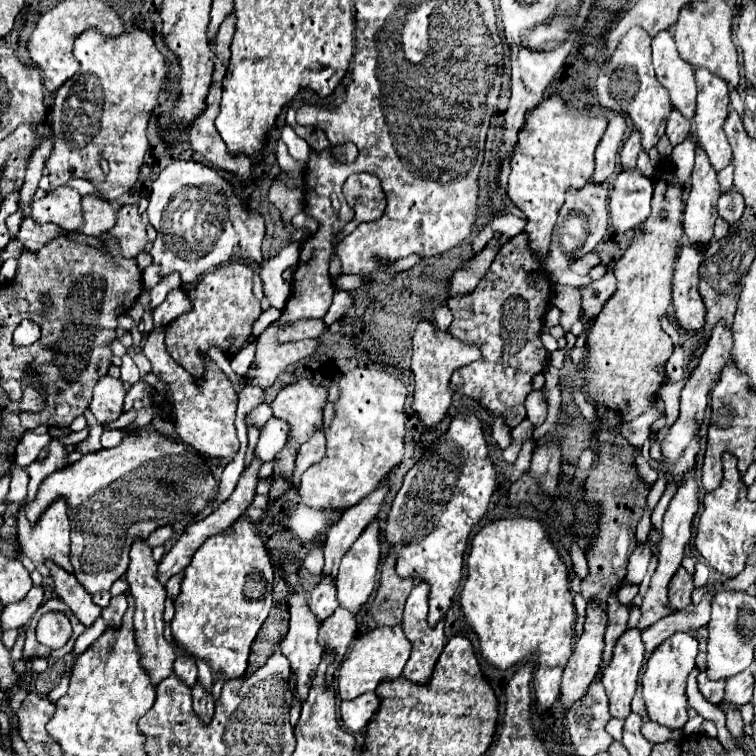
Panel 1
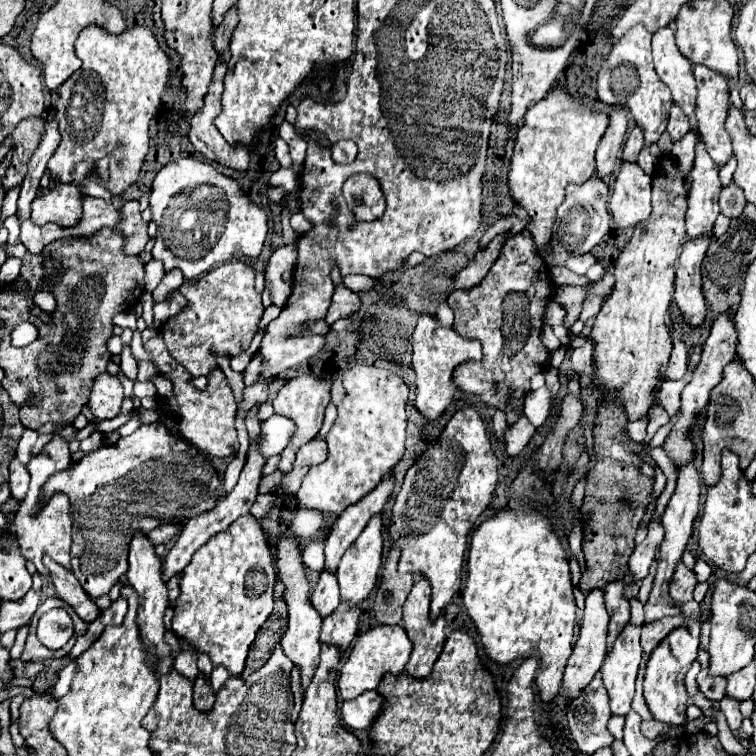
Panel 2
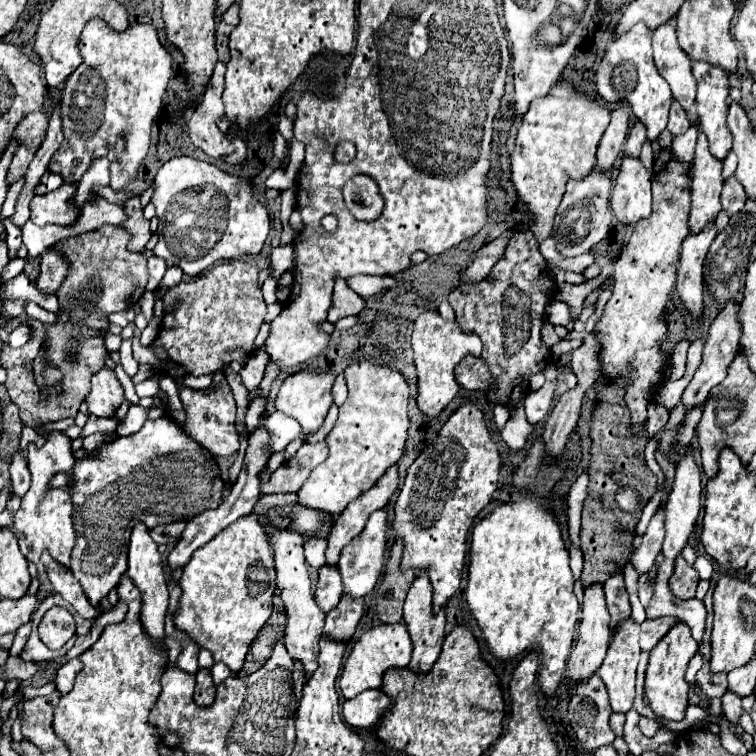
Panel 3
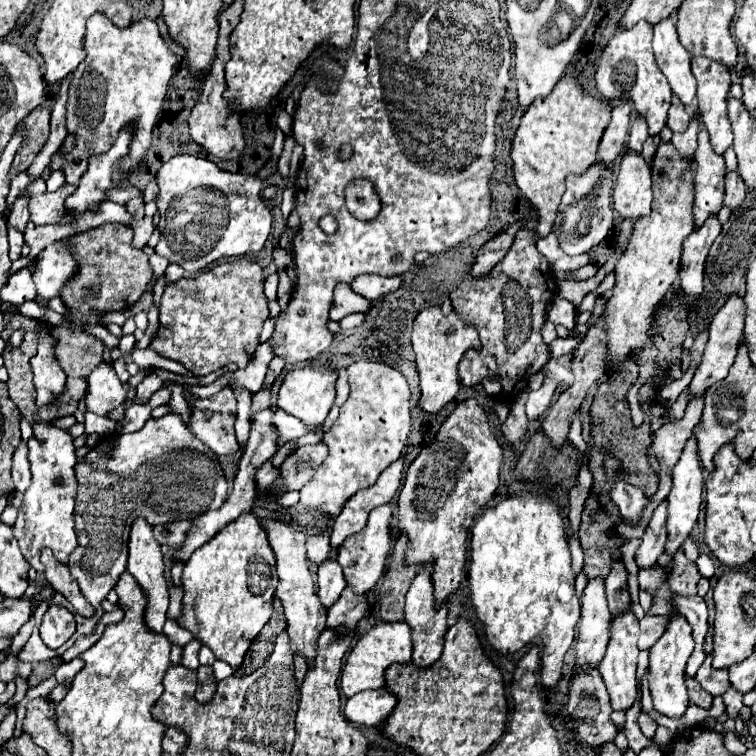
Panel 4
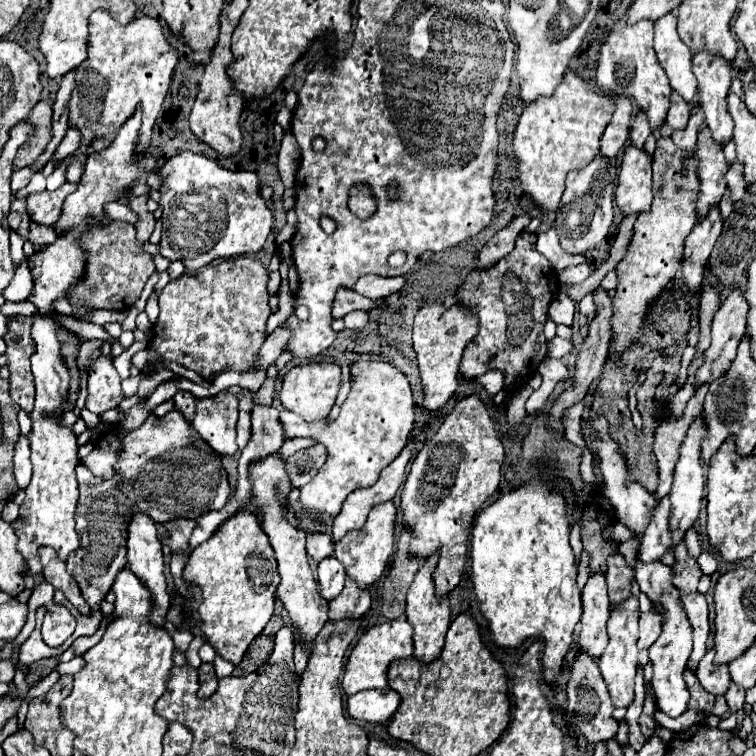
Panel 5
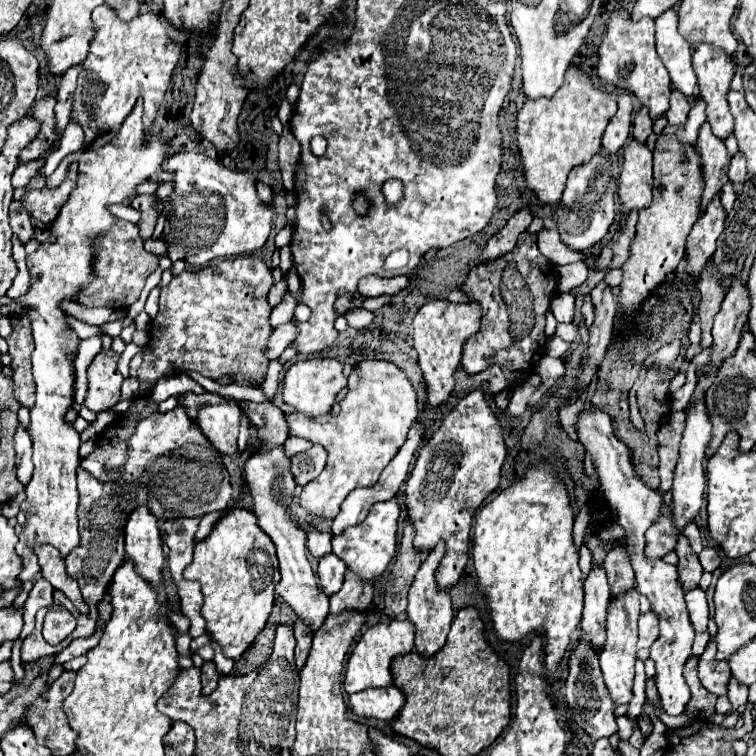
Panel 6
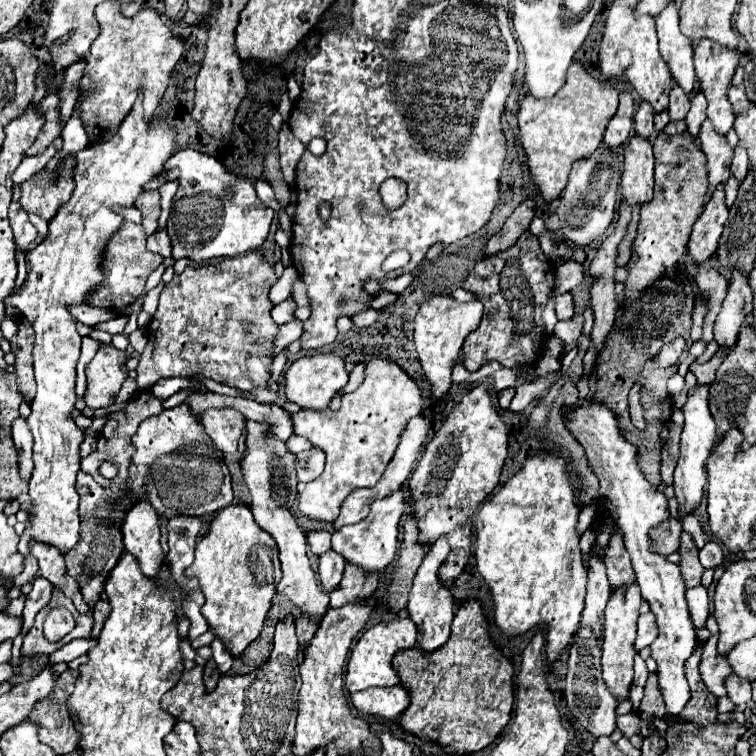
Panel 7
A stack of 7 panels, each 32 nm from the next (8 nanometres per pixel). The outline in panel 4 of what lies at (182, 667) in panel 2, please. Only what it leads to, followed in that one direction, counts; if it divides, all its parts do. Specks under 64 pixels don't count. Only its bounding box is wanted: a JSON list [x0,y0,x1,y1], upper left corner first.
[182,638,202,670]

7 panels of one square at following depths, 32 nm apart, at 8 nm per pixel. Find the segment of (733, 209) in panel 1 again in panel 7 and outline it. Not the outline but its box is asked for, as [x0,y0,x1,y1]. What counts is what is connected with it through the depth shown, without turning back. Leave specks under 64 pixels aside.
[732,142,748,180]

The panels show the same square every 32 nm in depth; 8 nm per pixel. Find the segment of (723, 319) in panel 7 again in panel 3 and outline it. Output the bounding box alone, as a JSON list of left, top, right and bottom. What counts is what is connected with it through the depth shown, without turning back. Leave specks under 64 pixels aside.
[682,302,740,412]

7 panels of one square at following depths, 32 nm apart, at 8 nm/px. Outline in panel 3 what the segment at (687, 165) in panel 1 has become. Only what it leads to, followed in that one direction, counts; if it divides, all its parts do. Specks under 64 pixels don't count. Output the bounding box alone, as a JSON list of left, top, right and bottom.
[672,124,698,164]

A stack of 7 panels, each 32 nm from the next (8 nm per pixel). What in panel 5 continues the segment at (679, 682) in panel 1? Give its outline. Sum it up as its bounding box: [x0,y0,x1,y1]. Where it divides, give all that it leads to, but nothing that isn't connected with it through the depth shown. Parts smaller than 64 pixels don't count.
[636,556,692,716]

